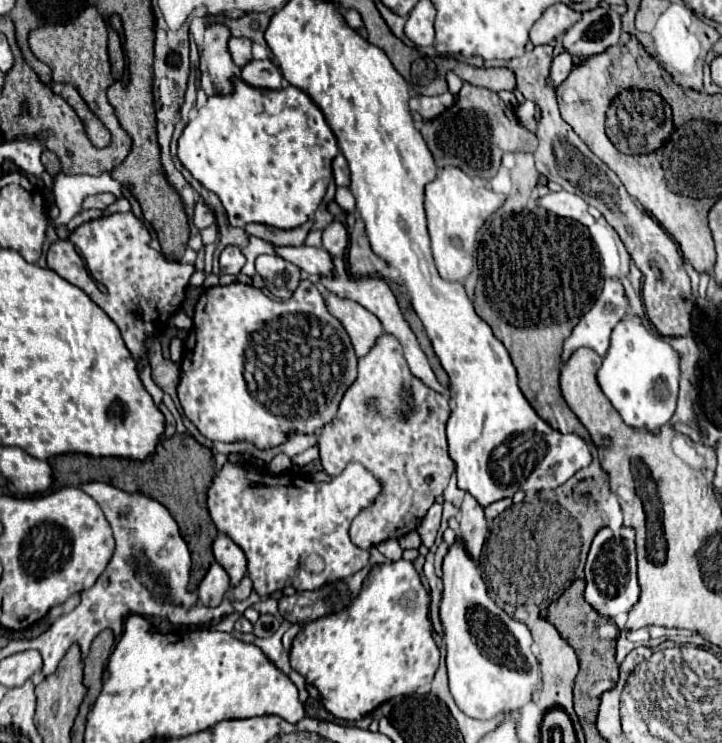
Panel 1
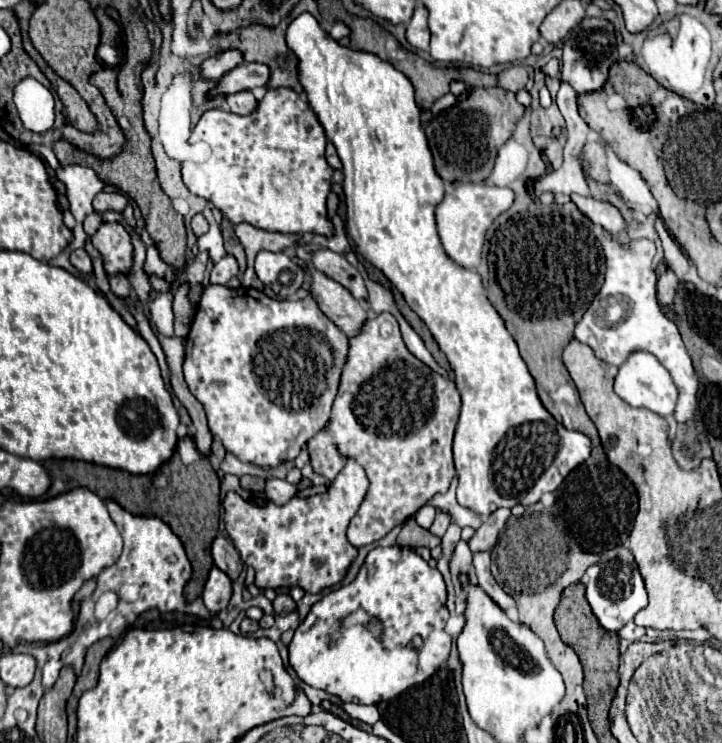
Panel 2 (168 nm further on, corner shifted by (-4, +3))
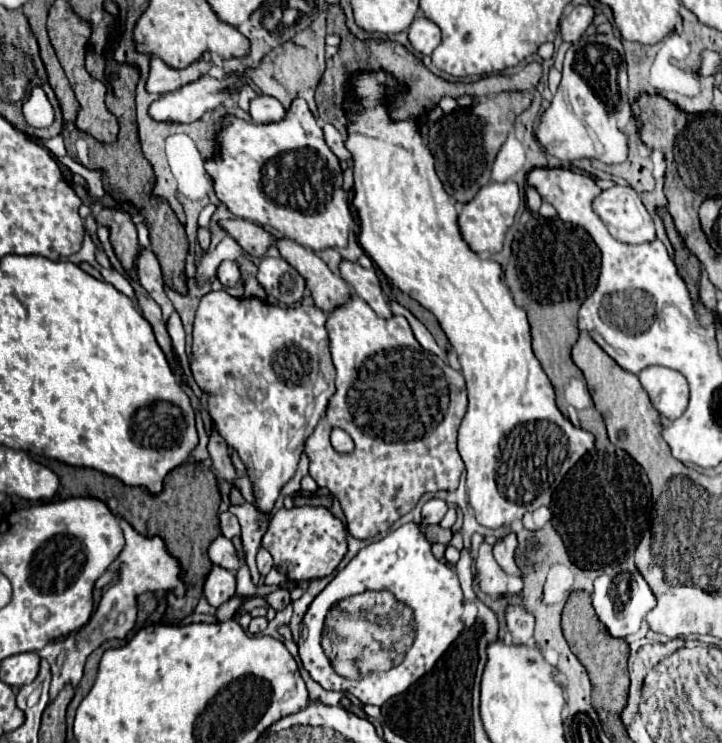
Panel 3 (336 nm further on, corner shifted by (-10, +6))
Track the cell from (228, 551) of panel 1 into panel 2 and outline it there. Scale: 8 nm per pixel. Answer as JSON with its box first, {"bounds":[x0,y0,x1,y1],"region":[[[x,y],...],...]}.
{"bounds":[212,534,244,580],"region":[[[218,534],[216,540],[214,540],[214,544],[212,544],[212,558],[214,558],[214,564],[216,564],[222,572],[226,572],[226,574],[230,576],[230,580],[238,580],[240,572],[244,570],[238,550],[236,550],[234,544],[232,544],[226,536],[222,536],[222,534]]]}

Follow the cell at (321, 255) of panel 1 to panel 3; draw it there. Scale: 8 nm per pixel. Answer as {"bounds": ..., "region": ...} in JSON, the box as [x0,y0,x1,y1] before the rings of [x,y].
{"bounds":[340,261,392,319],"region":[[[342,261],[340,273],[342,273],[344,281],[350,283],[352,291],[358,297],[362,297],[376,311],[378,317],[384,317],[384,319],[392,317],[388,299],[382,293],[382,287],[380,287],[380,281],[378,281],[378,275],[374,269],[364,269],[352,261]]]}

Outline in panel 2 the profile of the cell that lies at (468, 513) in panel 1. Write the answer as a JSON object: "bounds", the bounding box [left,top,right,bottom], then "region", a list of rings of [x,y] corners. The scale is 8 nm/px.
{"bounds":[472,552,514,608],"region":[[[474,552],[472,556],[472,570],[478,580],[478,584],[484,588],[484,592],[502,608],[514,608],[514,600],[496,584],[496,580],[490,574],[490,554],[488,552]]]}

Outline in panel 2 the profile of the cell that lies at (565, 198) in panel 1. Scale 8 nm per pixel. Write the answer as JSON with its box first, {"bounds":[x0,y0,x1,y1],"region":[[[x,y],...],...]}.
{"bounds":[570,194,624,232],"region":[[[570,194],[570,200],[594,222],[600,224],[602,228],[606,228],[608,232],[620,232],[624,230],[624,220],[620,216],[620,212],[608,204],[608,202],[600,202],[596,198],[584,198],[580,194]]]}

